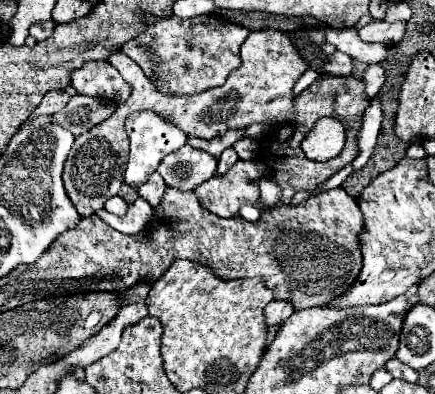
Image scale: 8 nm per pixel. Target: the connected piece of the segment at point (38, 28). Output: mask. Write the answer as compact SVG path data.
M44 21L44 23L34 23L30 27L30 35L36 37L36 41L42 41L42 39L48 39L54 31L54 21Z

